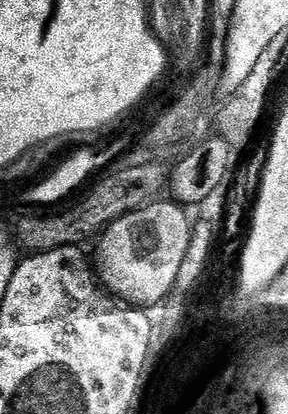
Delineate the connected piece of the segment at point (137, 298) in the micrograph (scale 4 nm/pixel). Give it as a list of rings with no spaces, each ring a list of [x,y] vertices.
[[[147,203],[125,213],[103,230],[96,248],[95,263],[107,291],[117,301],[141,310],[151,309],[151,304],[163,305],[169,299],[193,233],[189,213],[183,207],[176,212],[179,203],[160,203]]]

